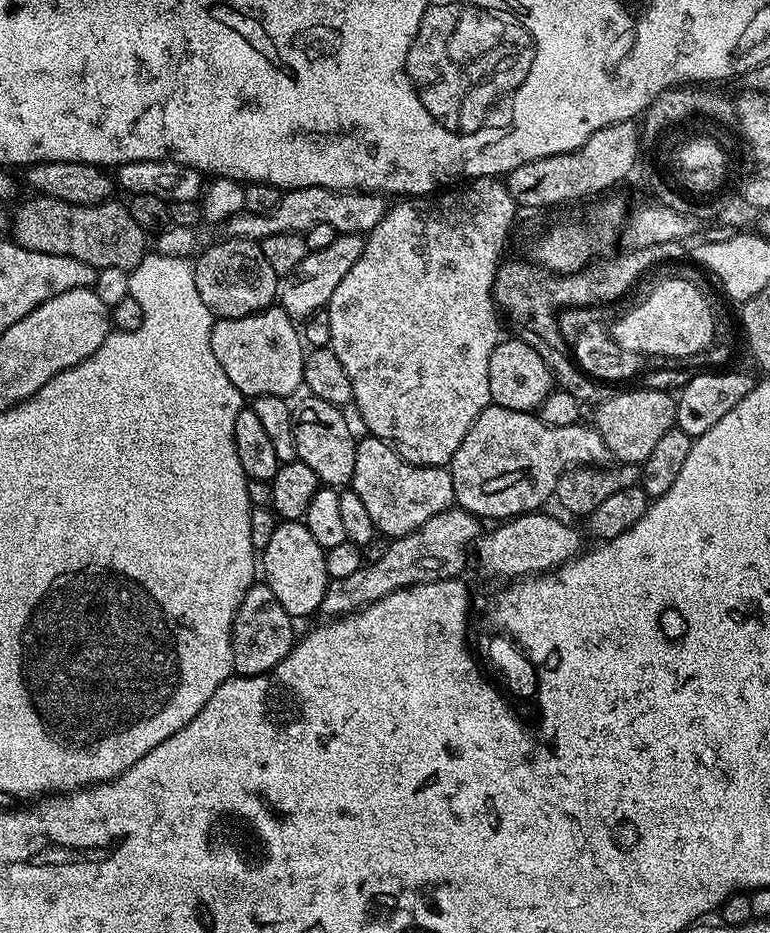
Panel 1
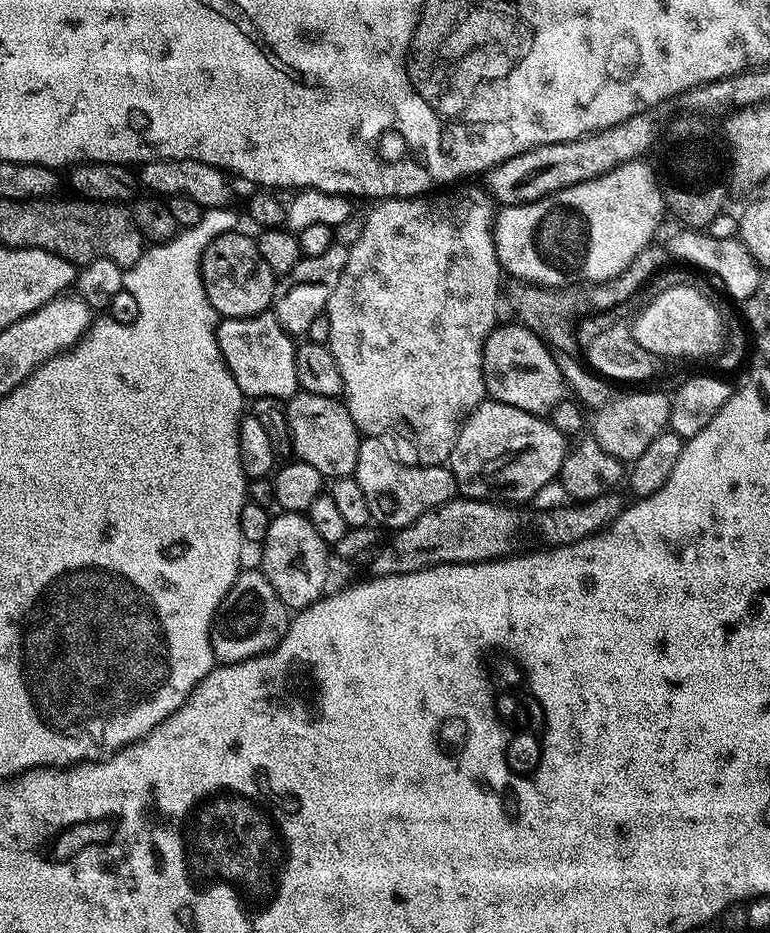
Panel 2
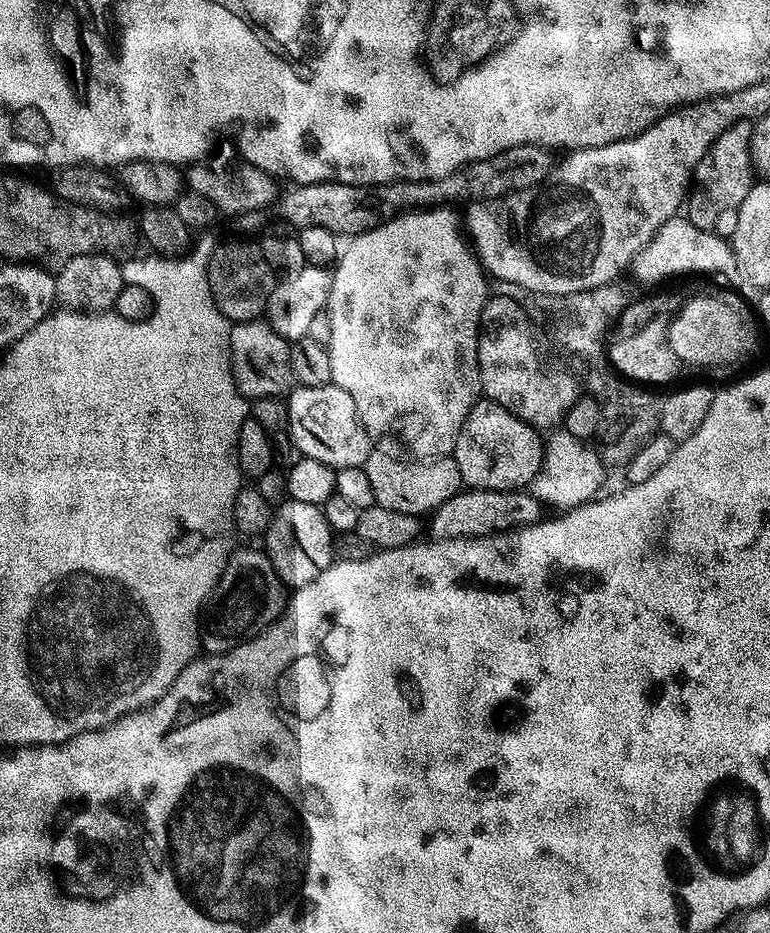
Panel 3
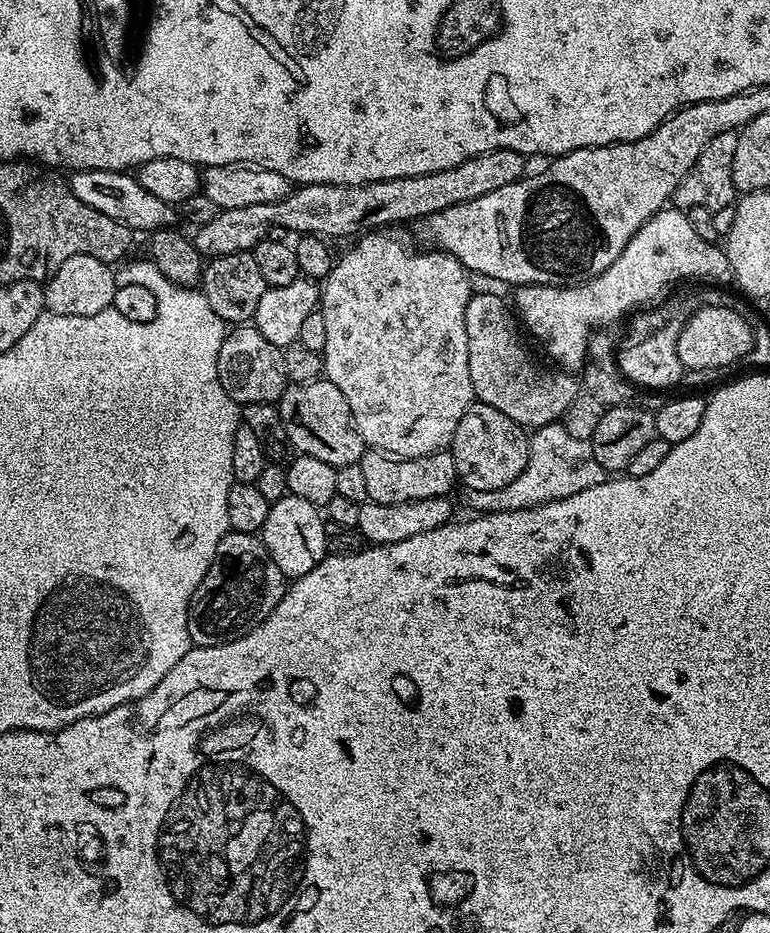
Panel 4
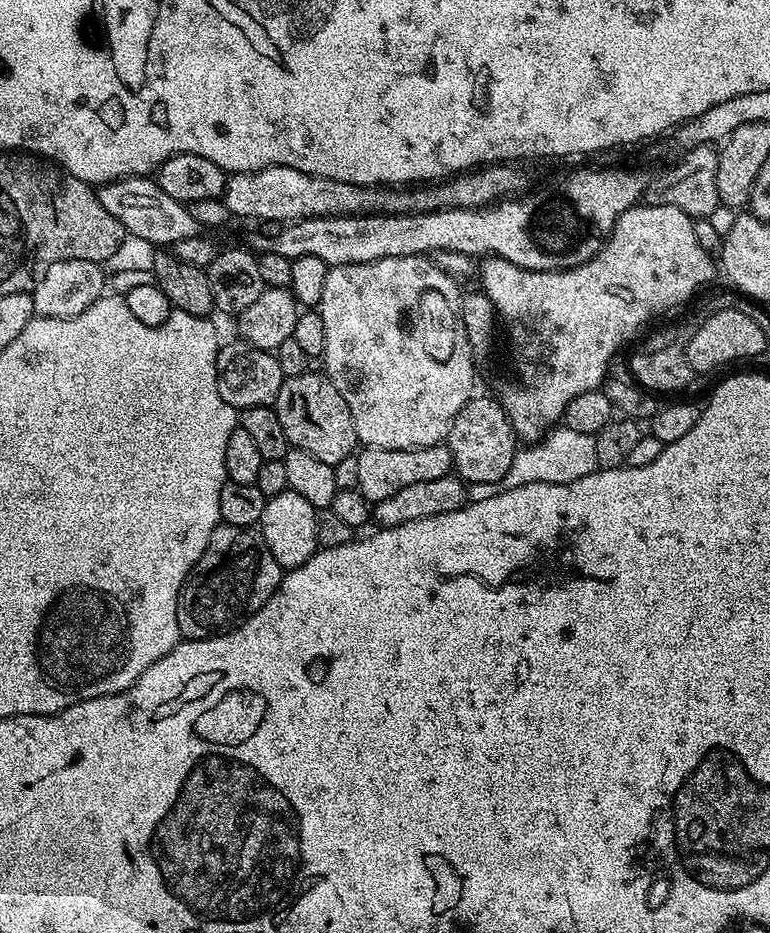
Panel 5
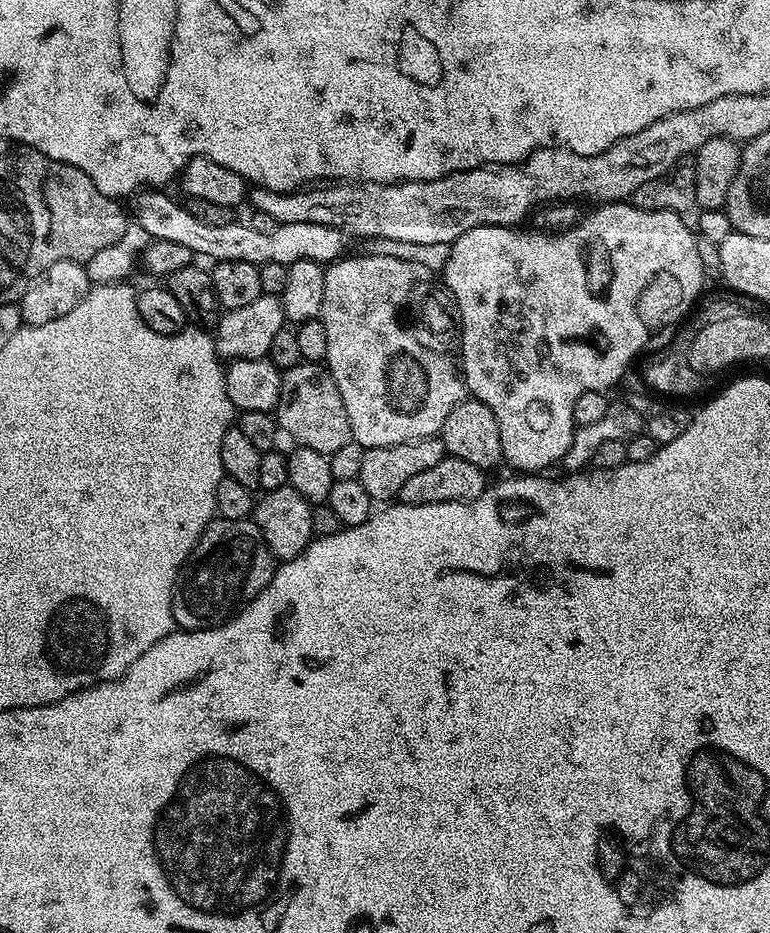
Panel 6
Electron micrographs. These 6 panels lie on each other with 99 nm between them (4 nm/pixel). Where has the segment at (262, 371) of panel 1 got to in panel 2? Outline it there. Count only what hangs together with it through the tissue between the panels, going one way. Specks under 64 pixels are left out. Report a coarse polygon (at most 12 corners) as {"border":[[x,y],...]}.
{"border":[[269,310],[221,319],[222,358],[245,397],[287,402],[296,344]]}

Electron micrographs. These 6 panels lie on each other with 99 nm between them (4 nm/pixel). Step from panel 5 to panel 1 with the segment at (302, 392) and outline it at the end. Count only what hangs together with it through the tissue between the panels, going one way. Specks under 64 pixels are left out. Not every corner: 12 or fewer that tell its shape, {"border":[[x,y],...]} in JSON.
{"border":[[305,395],[296,459],[324,486],[348,486],[358,436],[344,408]]}

